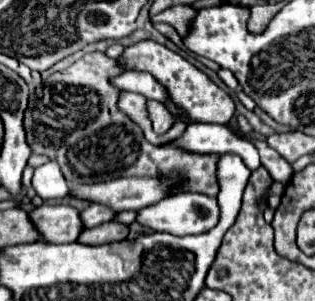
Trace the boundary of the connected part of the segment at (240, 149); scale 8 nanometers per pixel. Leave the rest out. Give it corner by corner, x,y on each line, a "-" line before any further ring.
189,124
185,132
171,144
193,154
235,152
251,171
261,164
257,148
251,142
241,140
231,130
227,130
227,126
221,124

